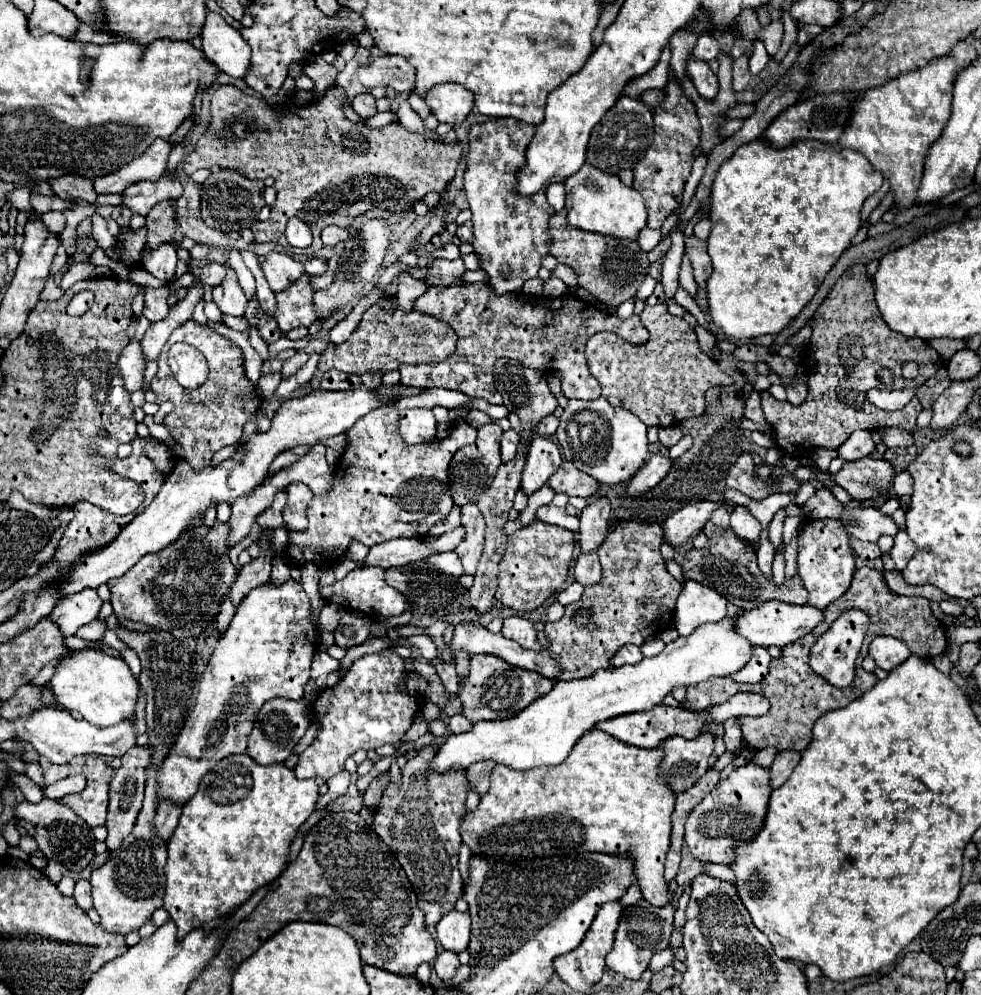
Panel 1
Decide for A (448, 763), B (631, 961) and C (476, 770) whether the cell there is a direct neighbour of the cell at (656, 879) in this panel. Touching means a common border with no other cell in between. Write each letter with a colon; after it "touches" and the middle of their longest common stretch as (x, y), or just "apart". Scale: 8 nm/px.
A: touches (546, 765)
B: touches (655, 905)
C: touches (489, 780)

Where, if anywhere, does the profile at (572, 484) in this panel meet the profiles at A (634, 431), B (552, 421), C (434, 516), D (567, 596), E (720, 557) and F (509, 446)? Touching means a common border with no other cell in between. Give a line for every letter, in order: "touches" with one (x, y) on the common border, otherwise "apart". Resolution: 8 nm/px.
A: touches (582, 470)
B: apart
C: apart
D: apart
E: apart
F: apart

